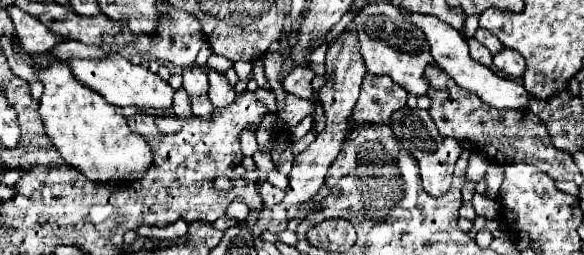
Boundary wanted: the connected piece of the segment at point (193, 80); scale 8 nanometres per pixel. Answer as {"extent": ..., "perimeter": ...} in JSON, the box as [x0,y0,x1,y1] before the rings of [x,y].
{"extent":[182,64,208,96],"perimeter":[[[196,64],[186,66],[182,70],[182,78],[184,78],[184,88],[190,96],[206,96],[208,92],[208,78],[206,78],[206,70],[198,68]]]}

